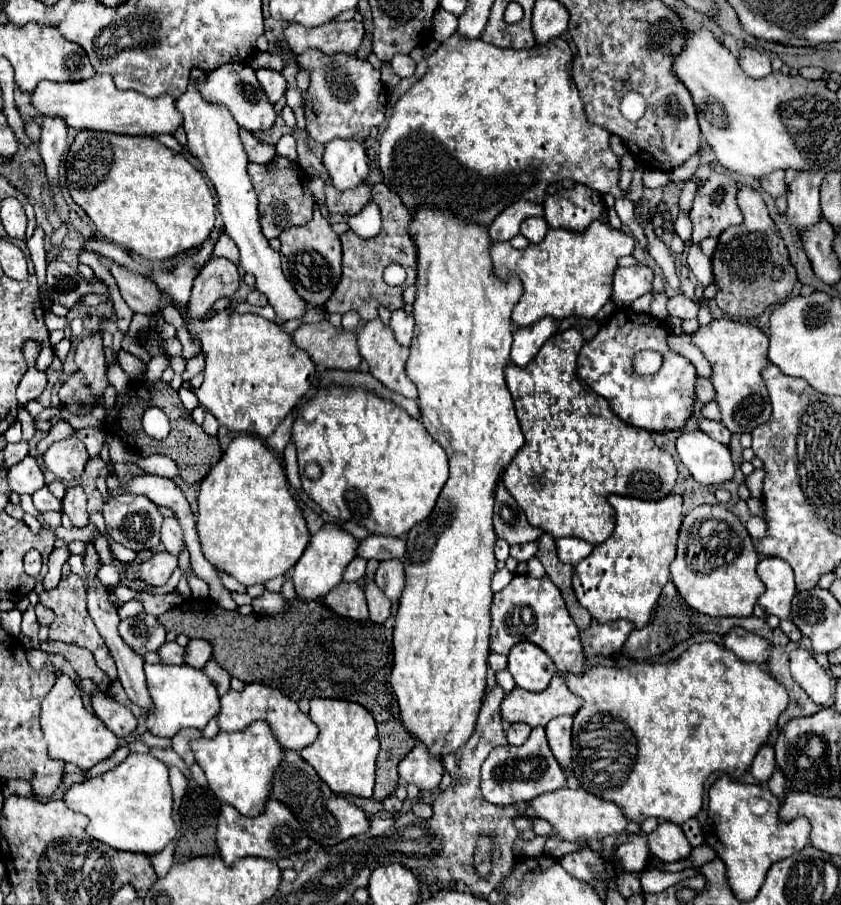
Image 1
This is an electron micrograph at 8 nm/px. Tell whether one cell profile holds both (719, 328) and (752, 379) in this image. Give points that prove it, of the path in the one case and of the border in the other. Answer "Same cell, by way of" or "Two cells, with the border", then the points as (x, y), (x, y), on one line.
Same cell, by way of (736, 367)

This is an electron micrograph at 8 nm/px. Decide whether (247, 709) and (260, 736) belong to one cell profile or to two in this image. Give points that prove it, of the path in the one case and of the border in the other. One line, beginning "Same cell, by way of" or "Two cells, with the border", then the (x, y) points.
Two cells, with the border (221, 730), (241, 731), (254, 721), (263, 719), (268, 722), (273, 736), (275, 736), (278, 745), (281, 745), (283, 749)

